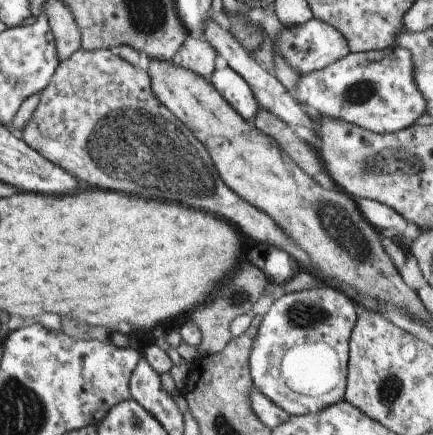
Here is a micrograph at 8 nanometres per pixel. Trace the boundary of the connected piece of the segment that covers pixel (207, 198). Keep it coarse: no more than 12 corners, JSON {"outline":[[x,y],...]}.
{"outline":[[110,50],[57,64],[21,141],[84,186],[295,246]]}

